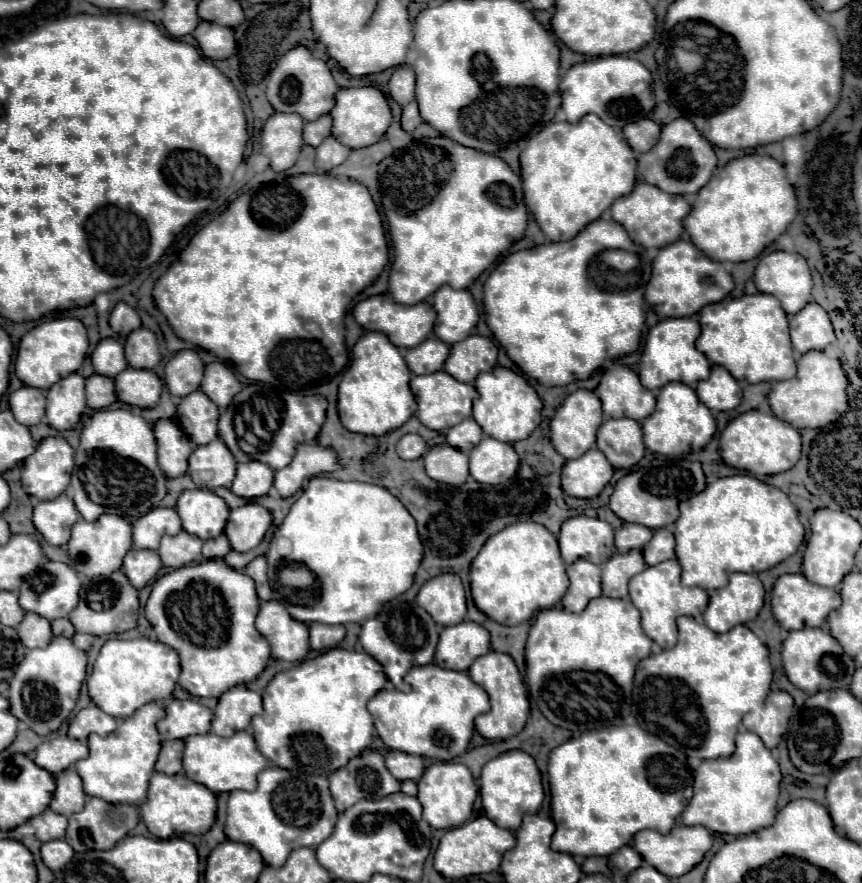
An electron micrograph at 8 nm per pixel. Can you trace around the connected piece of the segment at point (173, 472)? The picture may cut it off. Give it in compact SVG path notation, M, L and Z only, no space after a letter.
M158 420L154 424L154 434L158 442L158 464L162 472L170 478L186 474L188 456L194 450L188 436L184 436L184 432L172 420Z

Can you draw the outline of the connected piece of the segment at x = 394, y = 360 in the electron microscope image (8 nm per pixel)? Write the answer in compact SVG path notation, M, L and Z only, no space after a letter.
M366 332L352 348L352 360L338 388L338 414L344 428L358 434L382 436L400 428L414 412L416 400L410 392L410 370L400 350L382 332Z

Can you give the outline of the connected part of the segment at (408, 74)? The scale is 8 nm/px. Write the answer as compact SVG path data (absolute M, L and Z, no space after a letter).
M400 66L394 70L390 82L388 82L390 96L400 104L406 106L408 102L414 100L414 90L416 90L416 74L408 66Z

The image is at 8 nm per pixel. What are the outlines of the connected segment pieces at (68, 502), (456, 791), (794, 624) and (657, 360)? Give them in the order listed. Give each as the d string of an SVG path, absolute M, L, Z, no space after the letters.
M60 494L56 500L44 500L34 508L34 526L48 544L62 546L70 540L70 528L80 518L72 498Z
M436 762L430 764L424 770L424 776L418 780L418 800L424 808L424 820L432 826L432 828L452 828L452 826L460 826L464 824L470 814L472 814L472 804L478 796L478 786L470 774L470 770L464 764L456 764L456 762Z
M784 574L776 580L772 590L772 612L778 624L786 630L818 628L824 624L828 614L840 606L840 594L834 588L822 588L806 580L804 574Z
M666 318L650 328L646 346L640 358L640 381L648 390L656 392L670 382L696 384L700 380L708 380L710 362L708 358L696 350L694 342L700 336L700 324L696 318Z

